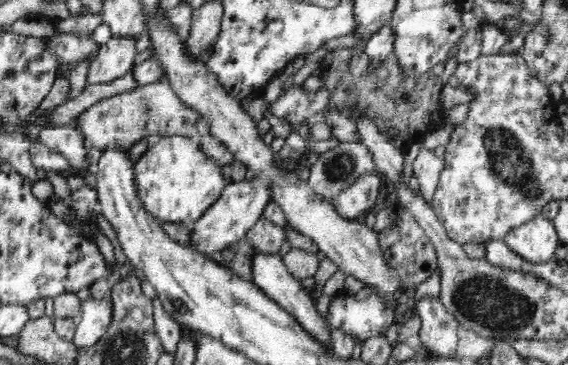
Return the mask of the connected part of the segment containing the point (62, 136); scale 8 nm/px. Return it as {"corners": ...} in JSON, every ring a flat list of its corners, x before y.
{"corners":[[72,125,47,127,40,131,38,140,47,148,61,153,69,161,72,172,88,173,88,164,85,159,87,144,83,134]]}

